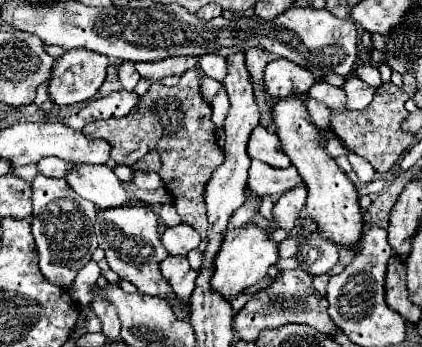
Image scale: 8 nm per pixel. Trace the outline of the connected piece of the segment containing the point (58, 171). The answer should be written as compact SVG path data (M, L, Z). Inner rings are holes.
M42 158L42 162L38 162L38 170L50 178L64 178L74 168L76 168L74 164L64 162L60 158Z

